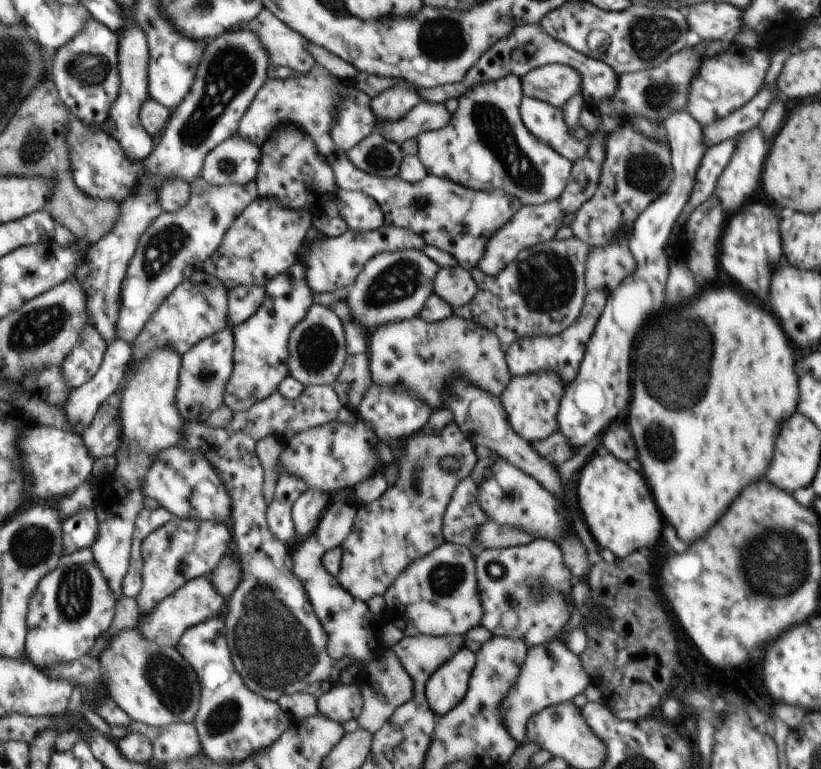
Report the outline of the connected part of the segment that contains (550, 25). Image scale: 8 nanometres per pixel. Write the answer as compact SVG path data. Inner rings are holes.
M566 1L562 6L546 14L540 23L542 30L550 33L550 36L562 39L562 42L586 56L603 60L618 76L646 70L666 62L667 58L680 52L688 44L686 32L690 30L685 12L680 9L650 8L636 4L628 10L605 11L588 1ZM594 30L608 34L610 40L608 47L600 54L594 54L588 46L588 36Z

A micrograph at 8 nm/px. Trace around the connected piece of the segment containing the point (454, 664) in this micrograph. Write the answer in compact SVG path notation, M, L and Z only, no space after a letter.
M462 647L430 675L425 684L425 697L438 718L464 700L475 664L475 653Z

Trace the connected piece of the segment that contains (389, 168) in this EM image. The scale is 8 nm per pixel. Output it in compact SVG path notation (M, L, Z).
M378 132L369 134L347 151L354 166L374 176L396 177L404 160L401 145Z

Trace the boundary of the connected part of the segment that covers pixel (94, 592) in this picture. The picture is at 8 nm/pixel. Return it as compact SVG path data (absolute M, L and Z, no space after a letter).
M80 549L74 552L65 551L58 566L40 580L30 597L25 658L43 670L44 667L49 667L54 663L76 661L88 655L99 634L104 634L109 629L114 618L114 606L116 606L116 600L114 600L113 593L109 589L109 583L97 565L93 551L91 549Z

